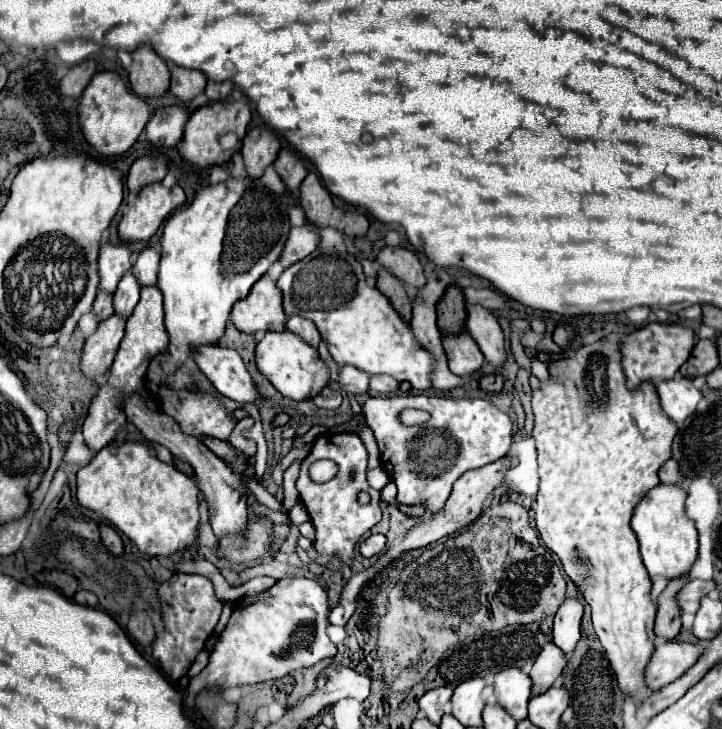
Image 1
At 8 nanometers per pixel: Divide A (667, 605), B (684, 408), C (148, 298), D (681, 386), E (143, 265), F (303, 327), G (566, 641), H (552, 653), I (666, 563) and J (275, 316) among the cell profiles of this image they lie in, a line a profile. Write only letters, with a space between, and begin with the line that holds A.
A
B D
C
E
F
G
H
I
J

